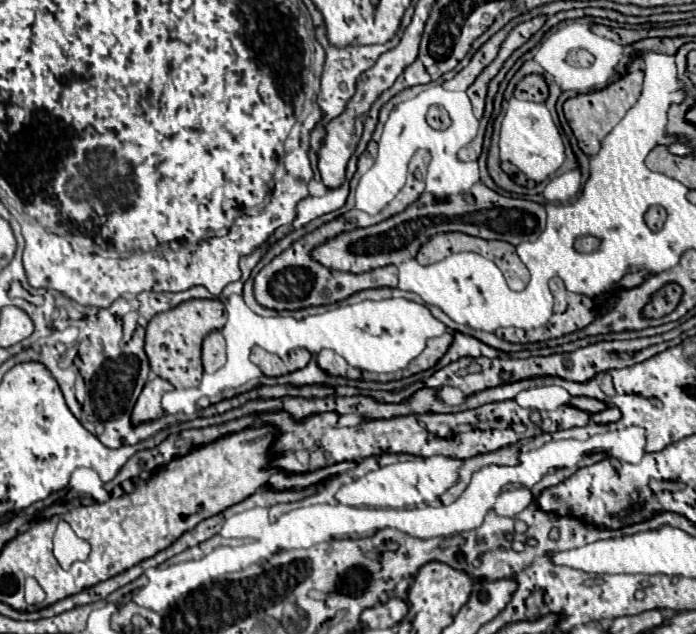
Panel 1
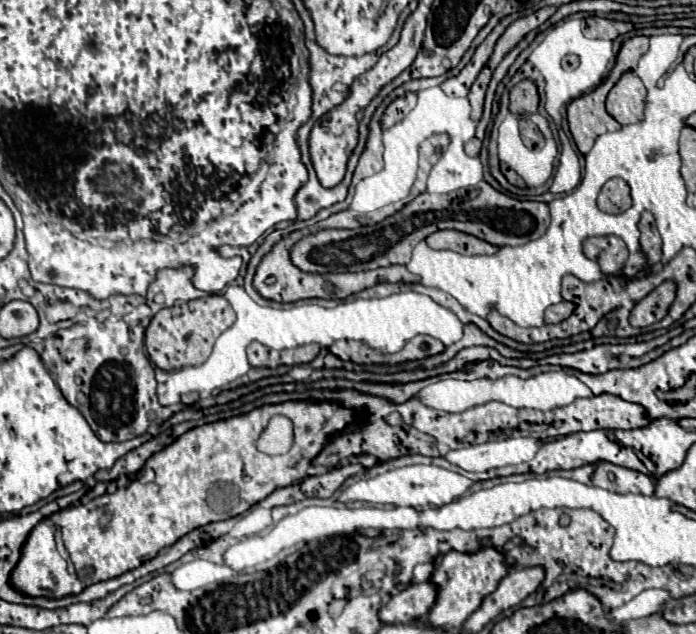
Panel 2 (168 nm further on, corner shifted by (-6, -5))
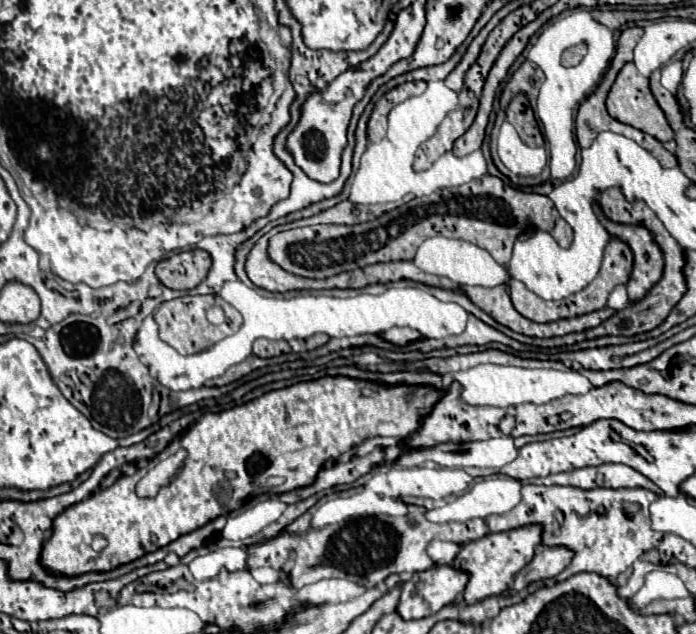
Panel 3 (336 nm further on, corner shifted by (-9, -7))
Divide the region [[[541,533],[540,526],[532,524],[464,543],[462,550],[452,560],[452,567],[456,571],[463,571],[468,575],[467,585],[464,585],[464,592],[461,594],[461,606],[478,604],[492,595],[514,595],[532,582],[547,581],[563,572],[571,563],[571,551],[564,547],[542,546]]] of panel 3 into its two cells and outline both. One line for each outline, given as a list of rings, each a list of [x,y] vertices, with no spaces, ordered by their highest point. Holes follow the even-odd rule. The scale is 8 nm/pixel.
[[[532,524],[464,543],[462,550],[452,560],[452,567],[456,568],[456,571],[463,571],[468,575],[467,585],[464,585],[464,592],[461,594],[461,606],[478,604],[492,595],[505,594],[515,575],[531,562],[536,547],[540,547],[541,533],[540,526]]]
[[[536,547],[531,562],[515,575],[511,586],[506,590],[507,595],[517,594],[526,589],[532,582],[553,579],[563,572],[571,563],[572,553],[564,547]]]

